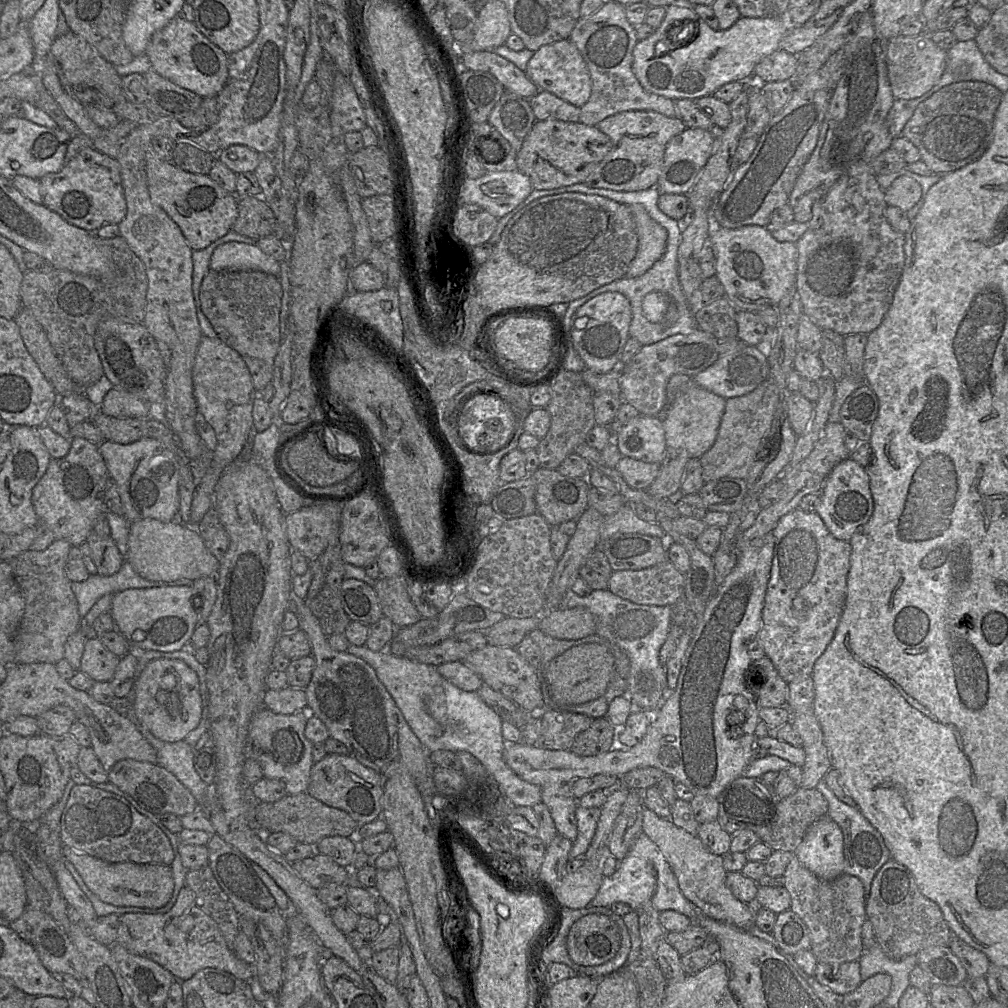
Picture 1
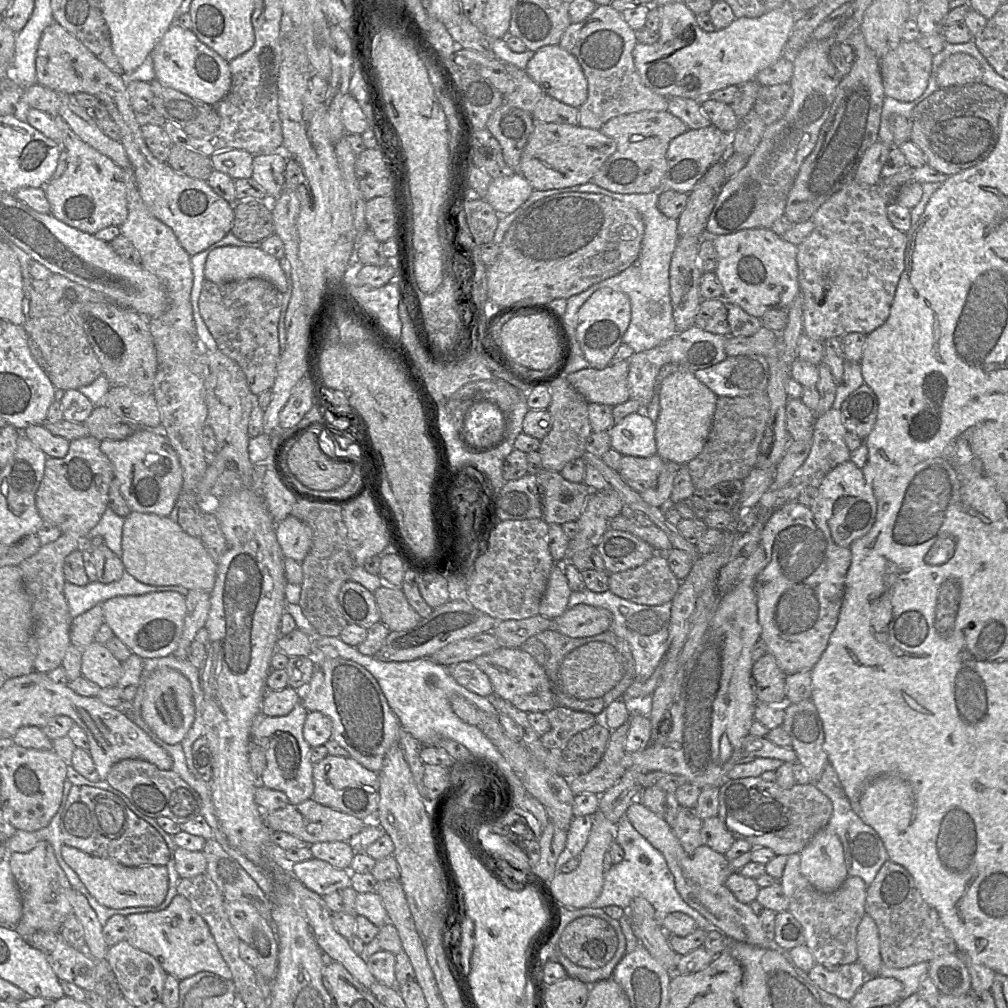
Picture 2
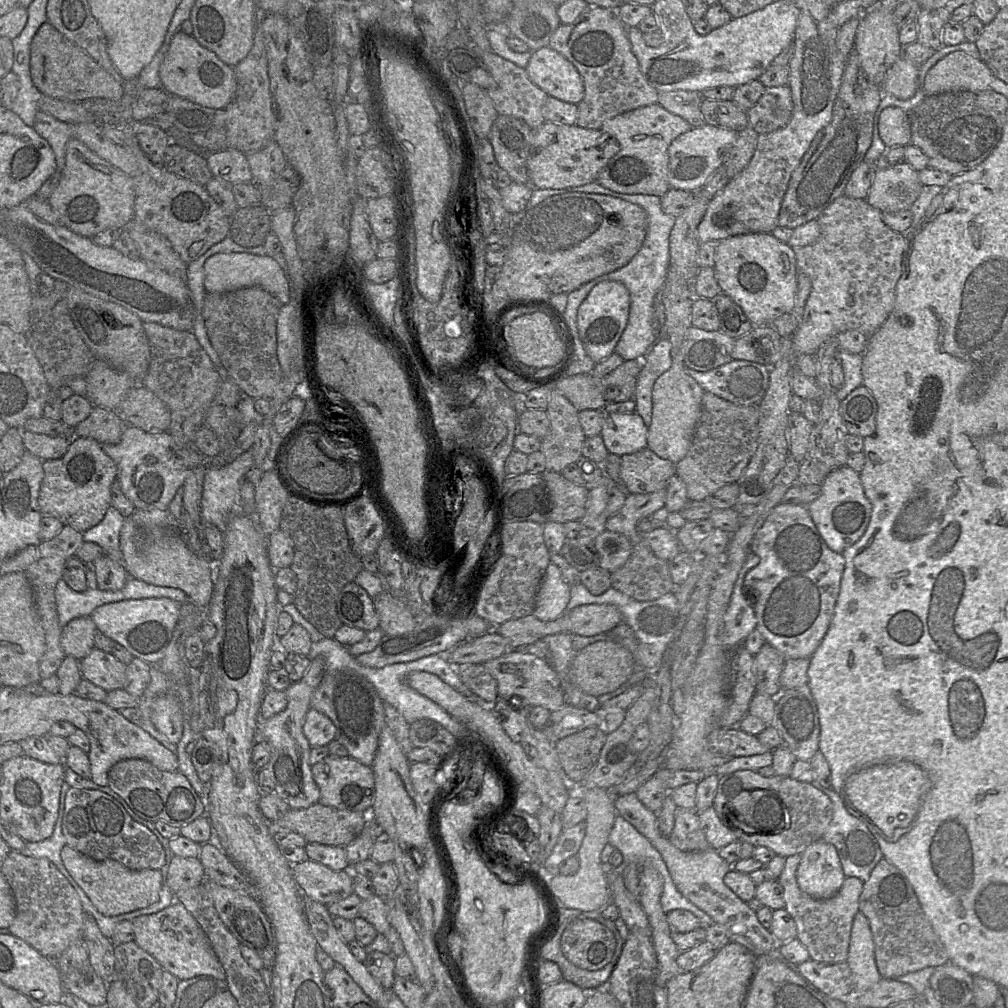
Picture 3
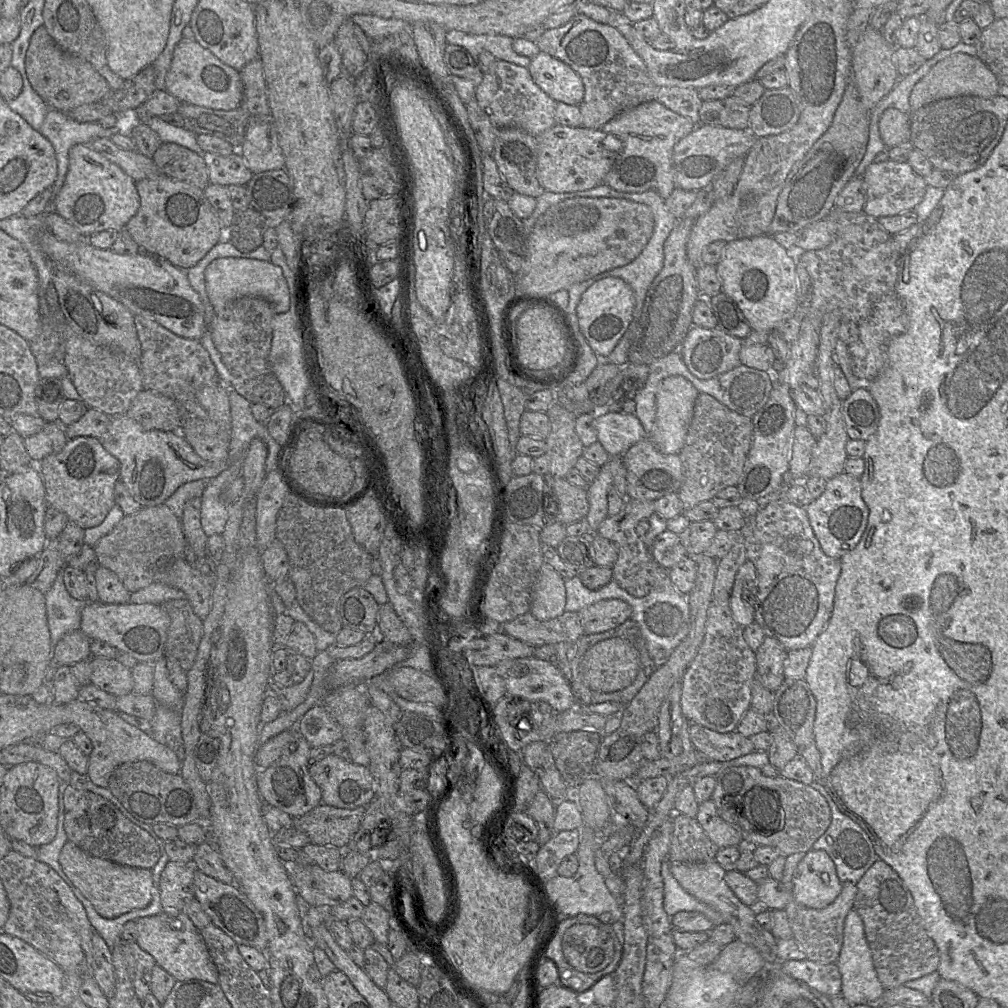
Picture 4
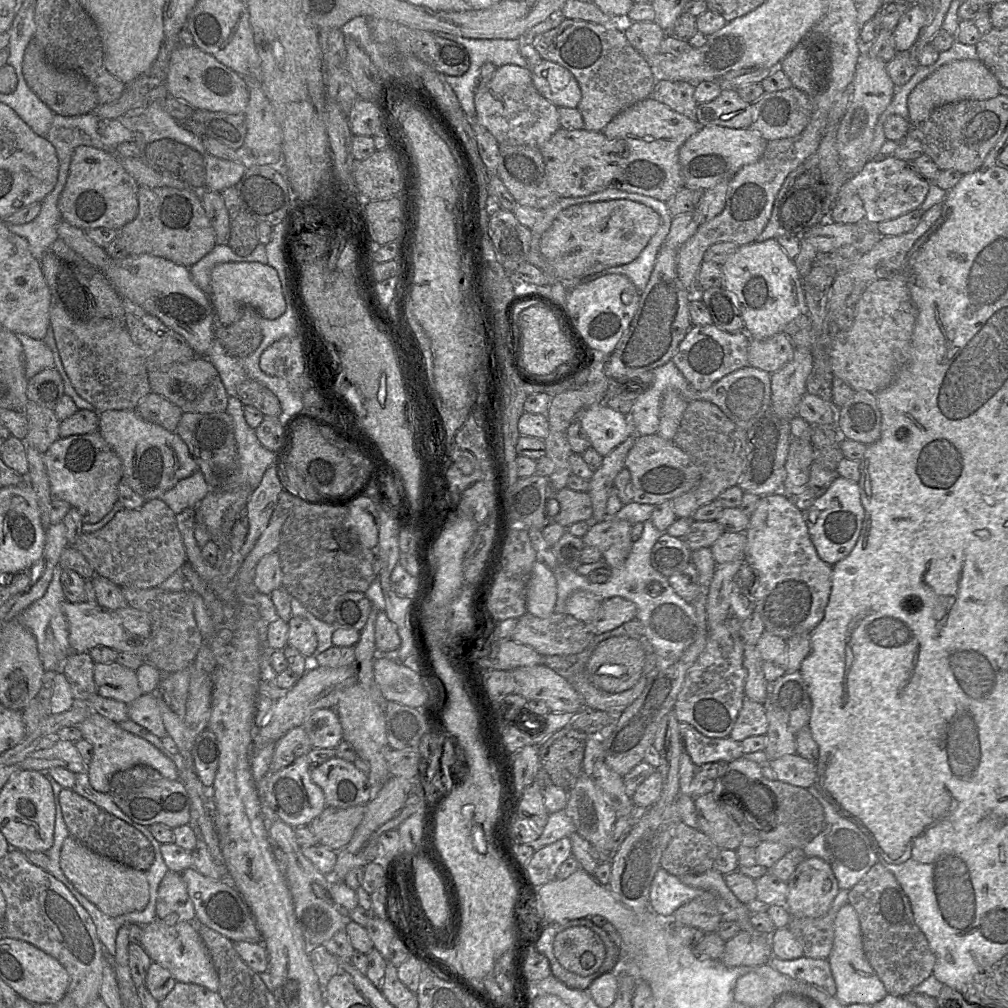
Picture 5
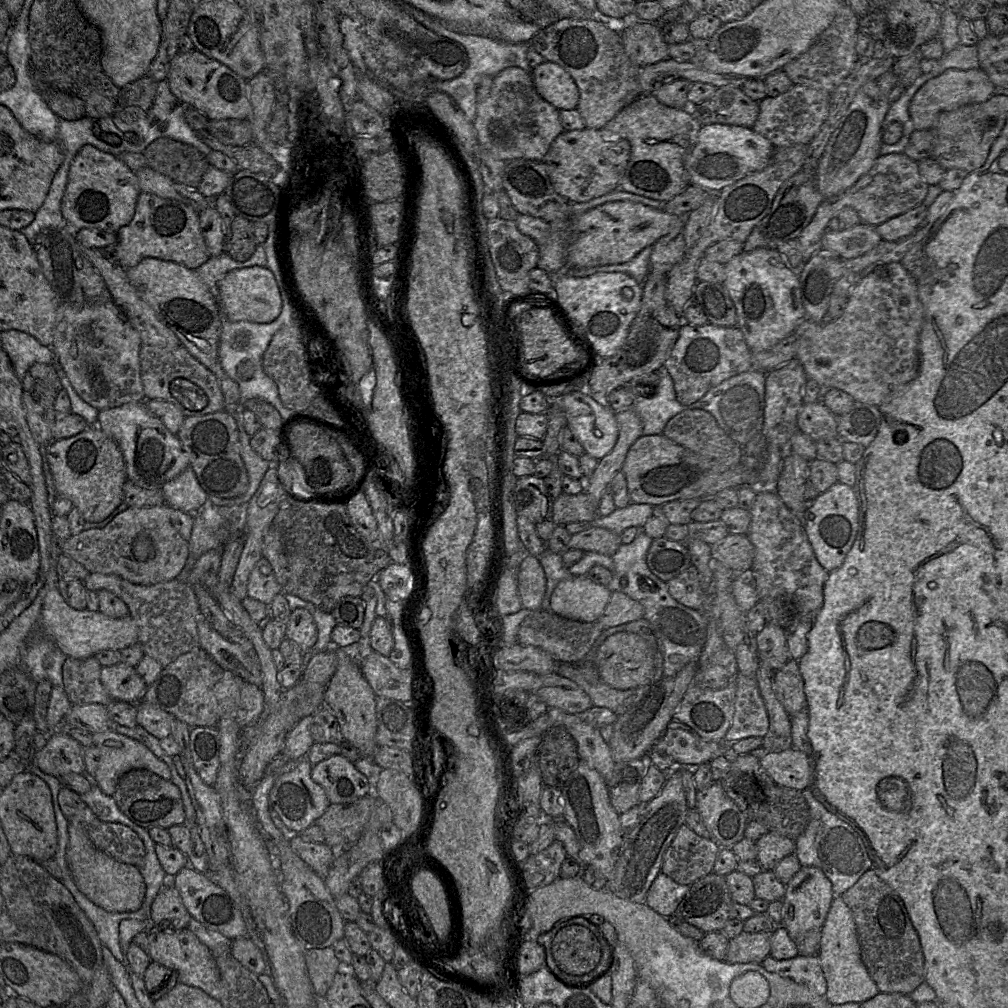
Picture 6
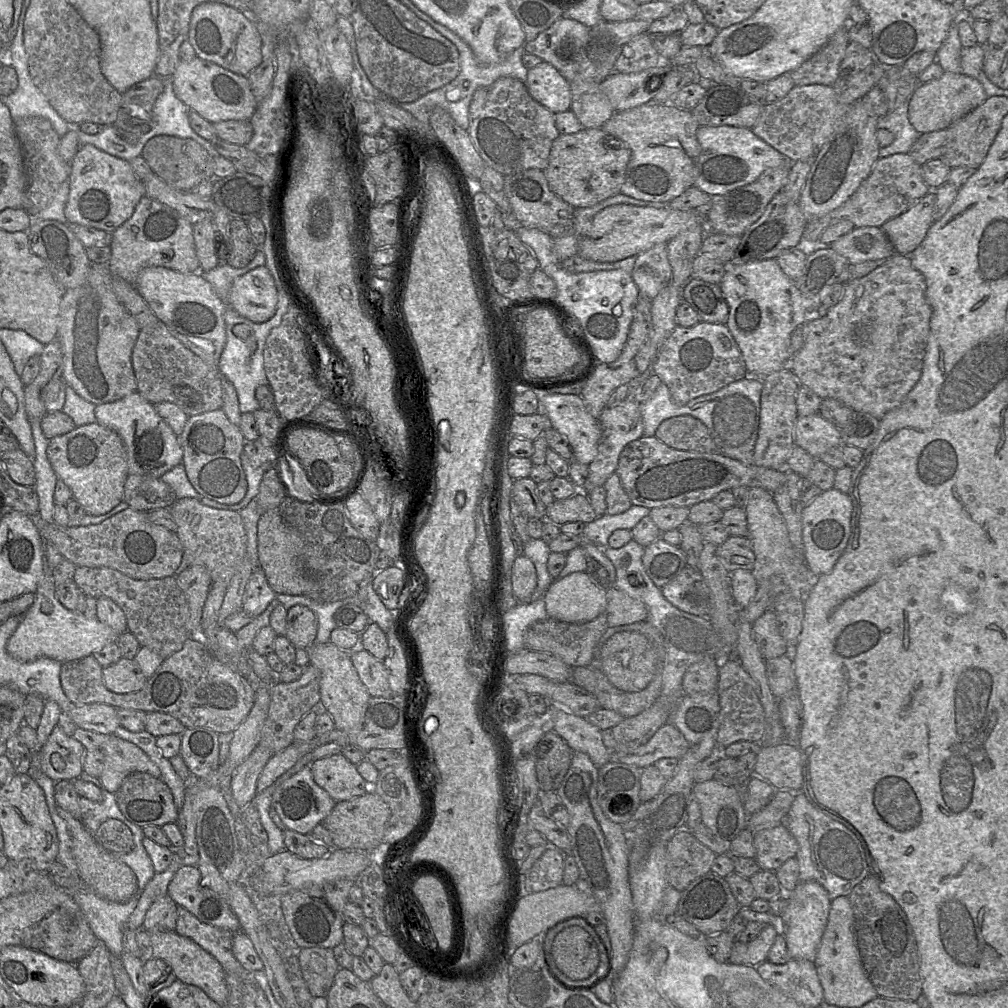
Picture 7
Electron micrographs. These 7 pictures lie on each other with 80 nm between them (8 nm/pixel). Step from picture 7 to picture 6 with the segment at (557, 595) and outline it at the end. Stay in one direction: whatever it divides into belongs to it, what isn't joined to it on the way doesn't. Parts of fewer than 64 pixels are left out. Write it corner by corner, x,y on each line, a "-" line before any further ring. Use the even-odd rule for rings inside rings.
588,576
560,581
550,598
550,611
571,620
595,622
609,602
611,591

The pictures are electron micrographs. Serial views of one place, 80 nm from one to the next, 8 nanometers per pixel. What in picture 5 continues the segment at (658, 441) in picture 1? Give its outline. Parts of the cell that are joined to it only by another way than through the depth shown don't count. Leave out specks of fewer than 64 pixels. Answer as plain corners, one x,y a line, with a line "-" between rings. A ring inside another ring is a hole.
596,403
579,417
591,447
607,456
633,433
629,416
619,413
604,403

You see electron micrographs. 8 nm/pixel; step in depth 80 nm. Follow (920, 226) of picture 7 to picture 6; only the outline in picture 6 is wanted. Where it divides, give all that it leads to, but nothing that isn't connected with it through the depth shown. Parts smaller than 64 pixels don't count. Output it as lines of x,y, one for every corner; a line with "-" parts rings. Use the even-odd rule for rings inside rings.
920,204
907,212
890,218
876,226
881,239
894,242
911,235
920,225
927,214
927,207

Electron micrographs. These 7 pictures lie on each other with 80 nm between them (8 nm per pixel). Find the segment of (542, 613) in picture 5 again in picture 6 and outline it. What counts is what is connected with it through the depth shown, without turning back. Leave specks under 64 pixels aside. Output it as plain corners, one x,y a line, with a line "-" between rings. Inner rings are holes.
525,556
519,566
517,581
522,607
531,611
542,609
546,577
537,557

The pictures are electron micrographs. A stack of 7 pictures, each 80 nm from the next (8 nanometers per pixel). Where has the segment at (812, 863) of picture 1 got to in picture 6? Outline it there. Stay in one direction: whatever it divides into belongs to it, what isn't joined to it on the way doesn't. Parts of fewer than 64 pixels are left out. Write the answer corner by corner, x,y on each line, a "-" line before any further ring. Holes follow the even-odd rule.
801,866
786,885
781,925
793,940
809,930
819,929
827,918
833,899
832,883
824,872
815,866

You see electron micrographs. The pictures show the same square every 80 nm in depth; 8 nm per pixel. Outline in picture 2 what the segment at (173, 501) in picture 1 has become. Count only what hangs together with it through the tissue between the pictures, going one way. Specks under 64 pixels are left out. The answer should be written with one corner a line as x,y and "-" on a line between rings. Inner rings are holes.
137,428
124,440
101,441
100,449
113,465
120,493
131,512
170,515
182,491
183,470
178,455
161,430

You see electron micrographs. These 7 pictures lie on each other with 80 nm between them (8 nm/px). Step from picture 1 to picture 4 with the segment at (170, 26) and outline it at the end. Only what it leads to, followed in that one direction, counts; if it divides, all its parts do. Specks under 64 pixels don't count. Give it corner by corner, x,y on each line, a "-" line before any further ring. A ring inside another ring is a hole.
181,39
175,46
165,77
165,90
180,103
213,110
235,110
243,99
243,86
239,72
221,62
195,40

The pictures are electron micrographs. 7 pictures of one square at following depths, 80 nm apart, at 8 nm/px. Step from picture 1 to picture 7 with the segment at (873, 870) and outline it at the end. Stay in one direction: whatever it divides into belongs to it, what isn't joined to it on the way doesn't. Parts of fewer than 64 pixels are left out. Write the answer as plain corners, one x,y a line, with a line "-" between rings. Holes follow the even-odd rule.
802,791
795,793
793,804
786,814
786,827
798,843
795,857
799,863
799,881
817,881
826,889
831,901
838,896
848,896
869,875
861,842
842,823
817,810

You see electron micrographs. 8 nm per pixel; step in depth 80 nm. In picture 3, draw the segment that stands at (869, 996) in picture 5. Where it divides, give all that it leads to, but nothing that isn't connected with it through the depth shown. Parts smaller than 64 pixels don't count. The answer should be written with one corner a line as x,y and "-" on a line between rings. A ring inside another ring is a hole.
860,911
853,919
846,963
851,970
854,994
866,991
881,979
869,921

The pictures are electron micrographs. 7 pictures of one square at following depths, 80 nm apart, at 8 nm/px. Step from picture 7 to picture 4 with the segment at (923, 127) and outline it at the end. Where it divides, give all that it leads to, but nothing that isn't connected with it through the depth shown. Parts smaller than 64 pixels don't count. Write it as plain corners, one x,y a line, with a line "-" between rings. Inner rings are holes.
956,53
938,62
913,87
910,97
910,112
936,100
969,95
992,98
998,94
999,82
990,68
977,56

